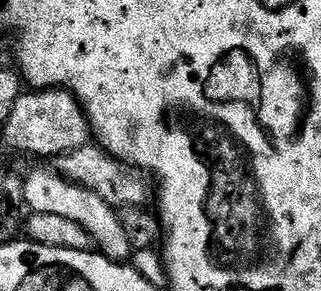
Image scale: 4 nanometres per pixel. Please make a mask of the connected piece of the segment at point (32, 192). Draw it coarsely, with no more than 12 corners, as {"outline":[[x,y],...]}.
{"outline":[[55,170],[26,176],[24,203],[90,234],[112,260],[134,251],[121,213]]}

